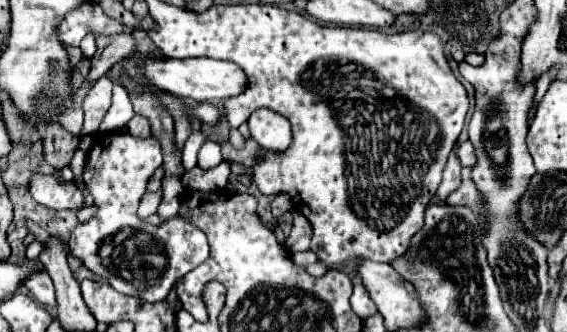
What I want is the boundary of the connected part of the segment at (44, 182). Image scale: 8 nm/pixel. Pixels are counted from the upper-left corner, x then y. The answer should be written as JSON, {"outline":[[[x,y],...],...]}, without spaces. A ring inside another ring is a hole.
{"outline":[[[34,175],[30,183],[32,197],[50,209],[82,209],[84,195],[76,183],[64,181],[60,175]]]}

